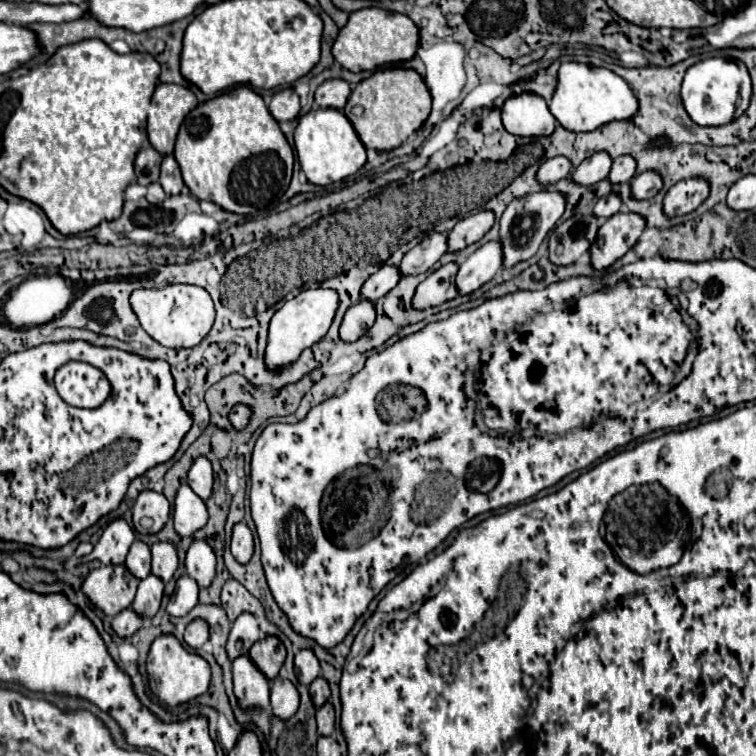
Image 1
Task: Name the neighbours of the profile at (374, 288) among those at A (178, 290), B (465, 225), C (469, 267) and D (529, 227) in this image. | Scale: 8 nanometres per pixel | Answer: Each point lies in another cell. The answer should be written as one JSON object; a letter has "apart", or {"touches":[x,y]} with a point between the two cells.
{"A":"apart","B":"apart","C":"apart","D":"apart"}

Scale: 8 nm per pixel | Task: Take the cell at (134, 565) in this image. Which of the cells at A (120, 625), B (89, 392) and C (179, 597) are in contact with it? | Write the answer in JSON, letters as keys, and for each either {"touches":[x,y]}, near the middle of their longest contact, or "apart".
{"A":"apart","B":"apart","C":"apart"}

